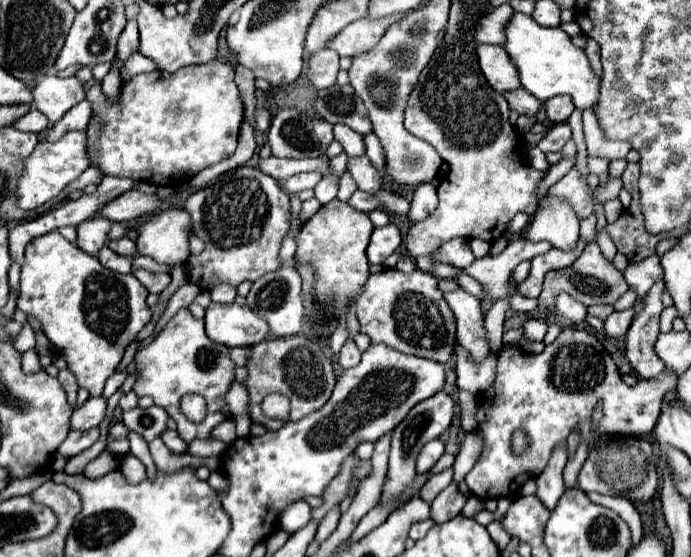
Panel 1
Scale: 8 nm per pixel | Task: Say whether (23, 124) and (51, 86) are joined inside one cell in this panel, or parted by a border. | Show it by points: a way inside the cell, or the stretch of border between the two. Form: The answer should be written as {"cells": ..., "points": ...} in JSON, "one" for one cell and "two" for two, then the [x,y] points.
{"cells":"two","points":[[32,105],[36,106],[36,109],[38,109],[38,111],[41,111],[50,120],[51,124]]}

